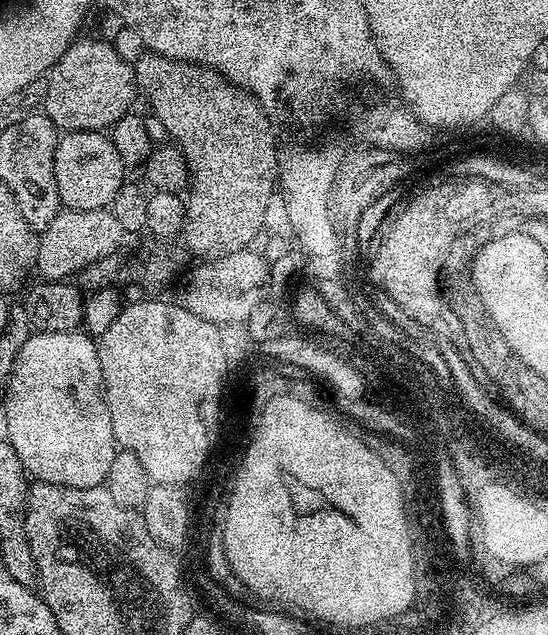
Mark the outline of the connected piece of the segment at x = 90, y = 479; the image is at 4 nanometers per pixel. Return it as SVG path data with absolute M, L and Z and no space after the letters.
M80 330L29 335L14 362L3 396L4 428L8 431L6 439L10 446L14 446L29 477L67 488L98 488L107 481L110 462L114 462L118 445L112 437L108 406L104 398L100 350L93 337Z

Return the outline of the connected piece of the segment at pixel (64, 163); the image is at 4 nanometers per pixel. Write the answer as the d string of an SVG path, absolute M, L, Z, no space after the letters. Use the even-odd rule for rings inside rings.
M103 131L64 132L57 139L54 174L60 202L65 209L107 209L118 194L119 188L126 183L124 173L126 173L125 164L118 156L111 139Z

